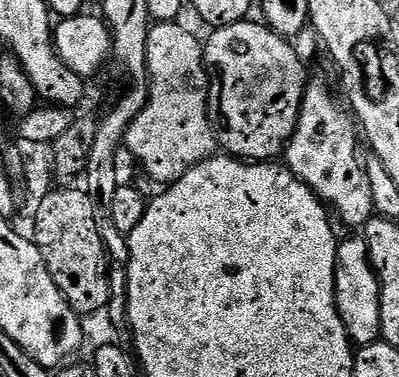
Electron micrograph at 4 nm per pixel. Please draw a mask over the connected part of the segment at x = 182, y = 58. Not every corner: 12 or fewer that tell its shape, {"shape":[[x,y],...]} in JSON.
{"shape":[[149,30],[149,102],[125,132],[153,181],[215,153],[202,42]]}

